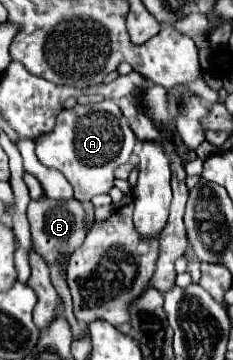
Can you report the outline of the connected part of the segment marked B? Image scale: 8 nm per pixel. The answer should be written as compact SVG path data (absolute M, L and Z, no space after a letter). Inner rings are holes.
M43 195L37 201L31 199L29 209L27 209L27 219L29 219L29 225L31 225L31 235L33 235L33 249L47 261L47 265L51 269L51 281L53 281L59 297L63 299L63 313L65 313L67 323L71 325L73 339L85 337L85 327L79 325L79 321L75 319L75 315L71 311L71 293L67 291L65 271L67 271L71 251L75 251L75 247L79 247L79 243L83 243L83 239L87 235L85 217L87 217L87 213L83 211L83 205L77 199L57 201L57 199L49 199L49 197ZM63 259L67 259L67 261L63 261Z

